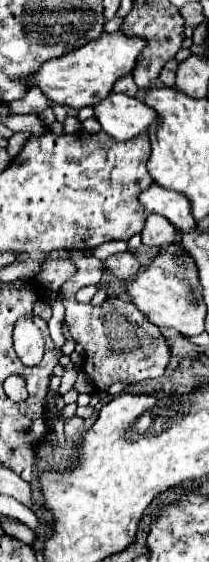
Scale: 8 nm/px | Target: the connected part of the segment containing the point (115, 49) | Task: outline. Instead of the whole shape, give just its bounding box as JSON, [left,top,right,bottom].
[27,33,147,109]

